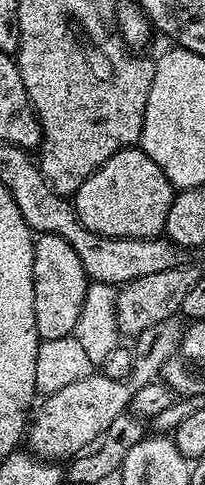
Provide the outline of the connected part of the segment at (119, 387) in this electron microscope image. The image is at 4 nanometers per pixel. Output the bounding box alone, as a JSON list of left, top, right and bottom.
[24,319,184,459]

